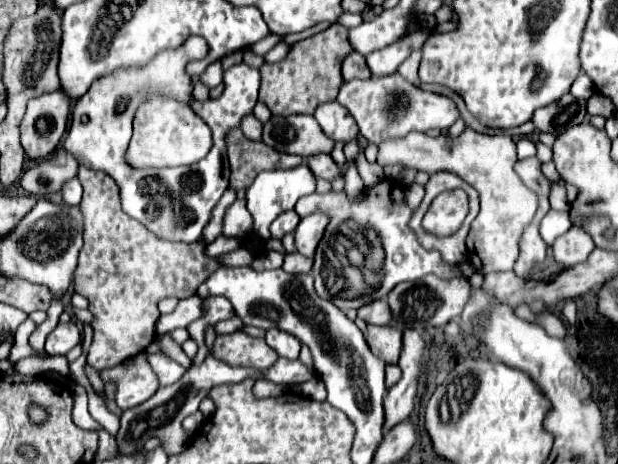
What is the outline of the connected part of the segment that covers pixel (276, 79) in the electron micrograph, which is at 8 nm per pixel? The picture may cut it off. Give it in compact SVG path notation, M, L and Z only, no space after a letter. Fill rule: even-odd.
M339 23L295 43L283 61L261 67L261 103L265 103L273 115L311 115L321 103L335 101L341 87L341 63L351 51L349 29Z

